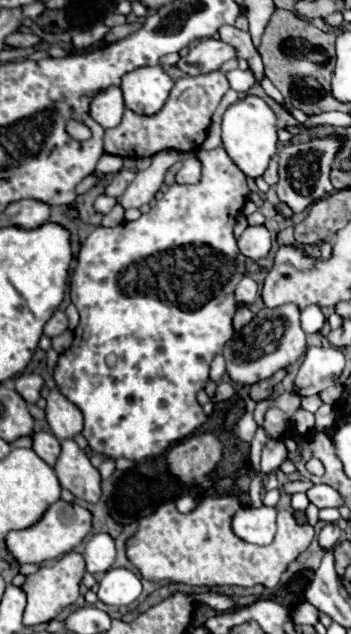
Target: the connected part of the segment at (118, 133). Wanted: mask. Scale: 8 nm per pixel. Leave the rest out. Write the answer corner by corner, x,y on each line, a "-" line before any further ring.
219,70
201,76
179,78
171,90
171,96
167,98
167,104
155,116
143,116
127,108
121,124
105,130
105,152
121,158
143,158
165,148
175,148
181,152
197,150
207,138
211,114
227,90
229,82

